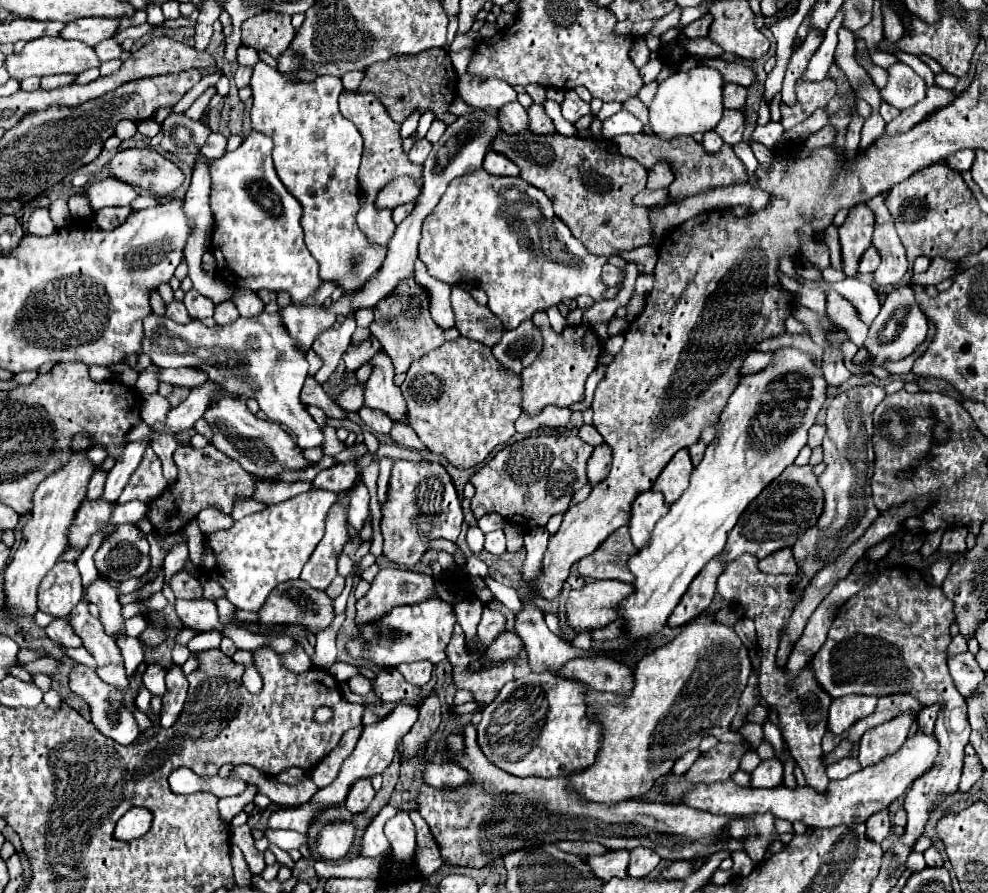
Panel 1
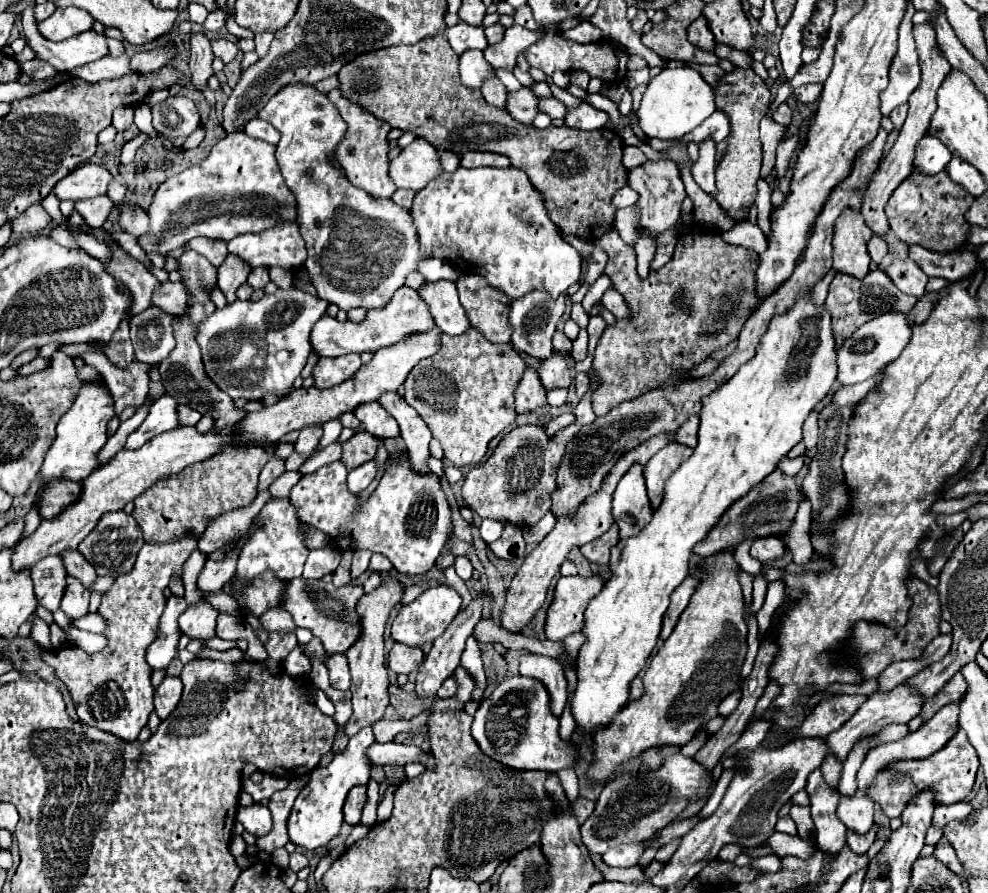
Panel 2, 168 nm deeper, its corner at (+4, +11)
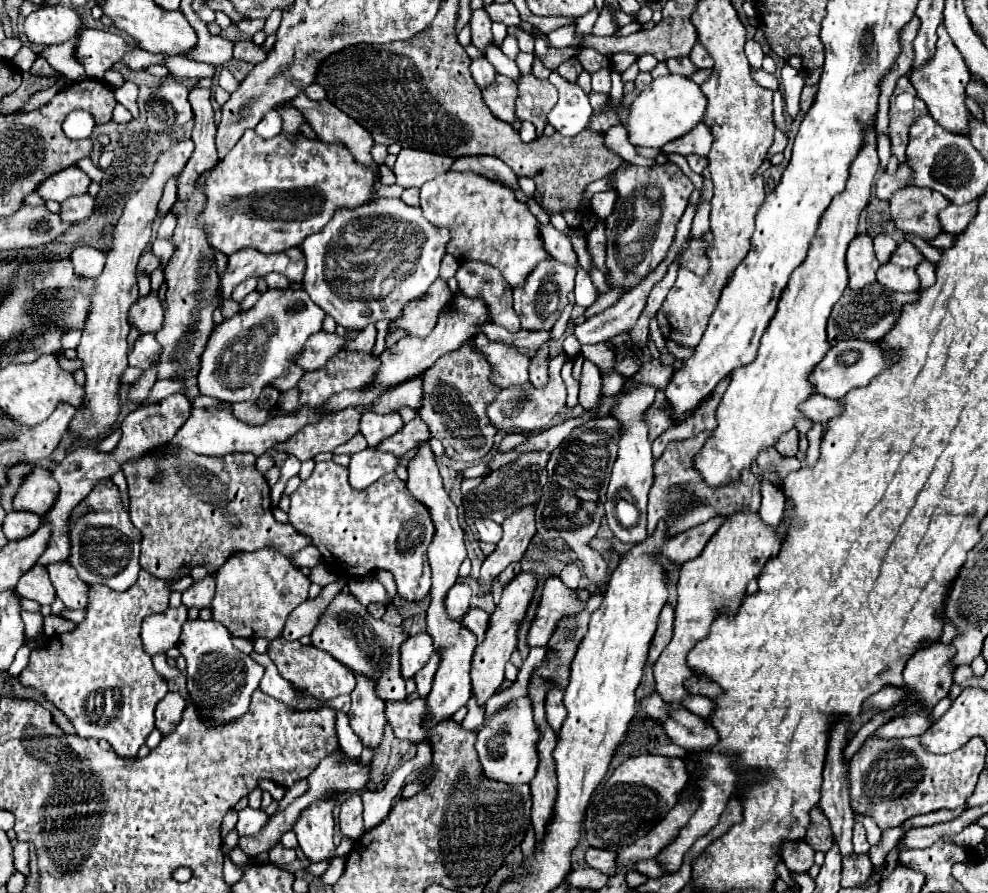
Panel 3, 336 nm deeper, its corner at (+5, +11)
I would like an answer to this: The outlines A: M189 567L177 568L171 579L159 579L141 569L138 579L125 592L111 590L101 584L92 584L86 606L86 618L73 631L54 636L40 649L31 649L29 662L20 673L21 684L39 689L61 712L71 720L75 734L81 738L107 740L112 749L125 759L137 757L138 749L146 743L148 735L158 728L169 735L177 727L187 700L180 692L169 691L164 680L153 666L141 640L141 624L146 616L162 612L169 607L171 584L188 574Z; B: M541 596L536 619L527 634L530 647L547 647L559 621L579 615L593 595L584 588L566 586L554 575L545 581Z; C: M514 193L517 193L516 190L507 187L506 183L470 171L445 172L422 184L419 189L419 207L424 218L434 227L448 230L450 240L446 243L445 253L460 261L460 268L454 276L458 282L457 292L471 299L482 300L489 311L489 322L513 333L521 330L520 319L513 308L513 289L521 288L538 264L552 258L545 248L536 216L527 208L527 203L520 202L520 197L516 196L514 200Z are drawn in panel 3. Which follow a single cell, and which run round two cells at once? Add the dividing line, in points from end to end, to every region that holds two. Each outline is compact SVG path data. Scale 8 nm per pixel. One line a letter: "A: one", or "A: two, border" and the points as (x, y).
A: two, border (168, 690), (154, 708), (155, 727)
B: one
C: two, border (460, 261), (471, 259), (492, 265), (512, 289)

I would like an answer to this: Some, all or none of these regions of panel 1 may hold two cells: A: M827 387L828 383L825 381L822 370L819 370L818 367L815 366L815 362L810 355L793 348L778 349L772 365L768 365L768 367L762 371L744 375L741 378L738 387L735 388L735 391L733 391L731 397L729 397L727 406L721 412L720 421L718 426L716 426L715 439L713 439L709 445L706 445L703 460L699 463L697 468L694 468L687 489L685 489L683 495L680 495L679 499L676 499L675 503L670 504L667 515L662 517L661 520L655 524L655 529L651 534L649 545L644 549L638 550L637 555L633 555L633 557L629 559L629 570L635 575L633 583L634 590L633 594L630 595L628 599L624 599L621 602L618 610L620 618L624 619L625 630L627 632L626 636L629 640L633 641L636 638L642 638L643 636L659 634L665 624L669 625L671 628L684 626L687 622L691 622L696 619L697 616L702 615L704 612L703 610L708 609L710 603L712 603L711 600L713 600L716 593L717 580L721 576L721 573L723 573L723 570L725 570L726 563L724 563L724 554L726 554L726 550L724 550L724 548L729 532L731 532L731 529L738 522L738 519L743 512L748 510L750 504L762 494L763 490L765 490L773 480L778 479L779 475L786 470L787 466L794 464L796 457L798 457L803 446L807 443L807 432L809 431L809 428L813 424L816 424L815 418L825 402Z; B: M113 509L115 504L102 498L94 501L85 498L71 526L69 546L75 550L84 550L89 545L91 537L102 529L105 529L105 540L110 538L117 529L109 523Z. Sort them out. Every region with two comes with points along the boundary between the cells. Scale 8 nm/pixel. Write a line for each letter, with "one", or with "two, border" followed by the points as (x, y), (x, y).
A: two, border (724, 550), (720, 550), (690, 581), (688, 587), (668, 615), (666, 623)
B: one

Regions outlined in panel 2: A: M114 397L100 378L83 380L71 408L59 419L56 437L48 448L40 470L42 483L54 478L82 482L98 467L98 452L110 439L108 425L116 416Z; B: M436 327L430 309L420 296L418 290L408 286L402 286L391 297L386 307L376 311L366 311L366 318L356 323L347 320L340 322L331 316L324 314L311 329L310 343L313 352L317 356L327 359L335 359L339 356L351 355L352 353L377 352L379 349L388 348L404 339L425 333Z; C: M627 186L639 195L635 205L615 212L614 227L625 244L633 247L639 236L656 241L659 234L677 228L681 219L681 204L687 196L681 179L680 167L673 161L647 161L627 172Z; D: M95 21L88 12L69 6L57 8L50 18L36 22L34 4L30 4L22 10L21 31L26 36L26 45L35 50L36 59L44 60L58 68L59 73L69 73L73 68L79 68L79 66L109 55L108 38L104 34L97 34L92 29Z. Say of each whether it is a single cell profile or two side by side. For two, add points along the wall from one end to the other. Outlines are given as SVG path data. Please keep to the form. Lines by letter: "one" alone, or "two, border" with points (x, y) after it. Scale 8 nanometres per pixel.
A: one
B: one
C: two, border (635, 206), (638, 221), (639, 235)
D: two, border (36, 22), (35, 28), (38, 32), (52, 41), (61, 41), (91, 29)

